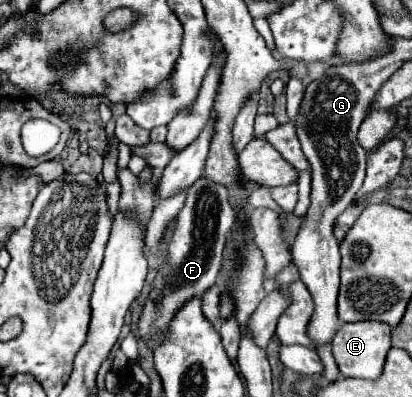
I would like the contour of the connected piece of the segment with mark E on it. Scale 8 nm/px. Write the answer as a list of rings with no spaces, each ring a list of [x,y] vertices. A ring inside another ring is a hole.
[[[358,321],[358,323],[344,323],[332,341],[332,353],[336,357],[336,365],[344,377],[362,377],[362,379],[376,379],[382,373],[384,359],[390,345],[392,327],[380,321]]]

